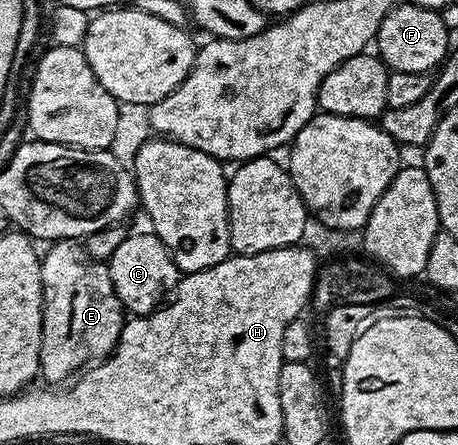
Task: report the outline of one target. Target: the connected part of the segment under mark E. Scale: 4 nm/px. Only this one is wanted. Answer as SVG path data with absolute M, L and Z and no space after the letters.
M79 240L54 241L45 249L48 250L43 250L40 262L42 295L44 296L40 377L43 380L48 380L45 381L48 383L64 383L73 375L79 374L85 367L102 361L113 353L118 339L122 335L126 310L121 305L118 295L115 294L107 264L102 261L91 260L87 248Z

